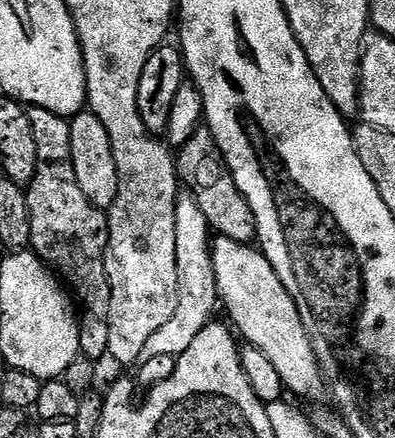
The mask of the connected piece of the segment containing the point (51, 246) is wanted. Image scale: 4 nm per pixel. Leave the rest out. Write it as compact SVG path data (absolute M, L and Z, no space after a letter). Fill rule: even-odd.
M33 106L27 107L26 113L28 122L32 122L38 159L36 174L26 188L32 226L30 248L50 265L76 297L80 305L80 353L98 362L101 356L105 357L108 353L108 314L112 290L108 286L106 273L106 247L110 221L103 209L84 198L84 190L80 190L80 182L76 182L76 166L72 166L70 120L60 114L52 114L52 110Z

